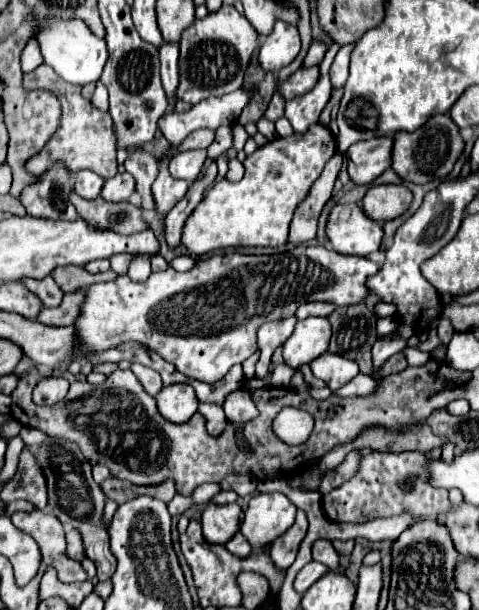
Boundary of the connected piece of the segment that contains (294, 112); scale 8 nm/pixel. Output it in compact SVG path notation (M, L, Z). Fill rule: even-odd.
M334 42L328 46L326 50L326 56L322 60L322 72L320 72L320 80L318 84L304 96L296 96L292 100L286 102L286 118L288 122L292 124L294 132L304 132L308 130L312 124L318 122L318 116L322 112L322 108L326 106L328 98L330 98L330 90L332 90L332 84L330 84L330 76L328 76L328 66L324 68L324 64L330 64L336 56L336 52L340 50L340 46L336 46Z

